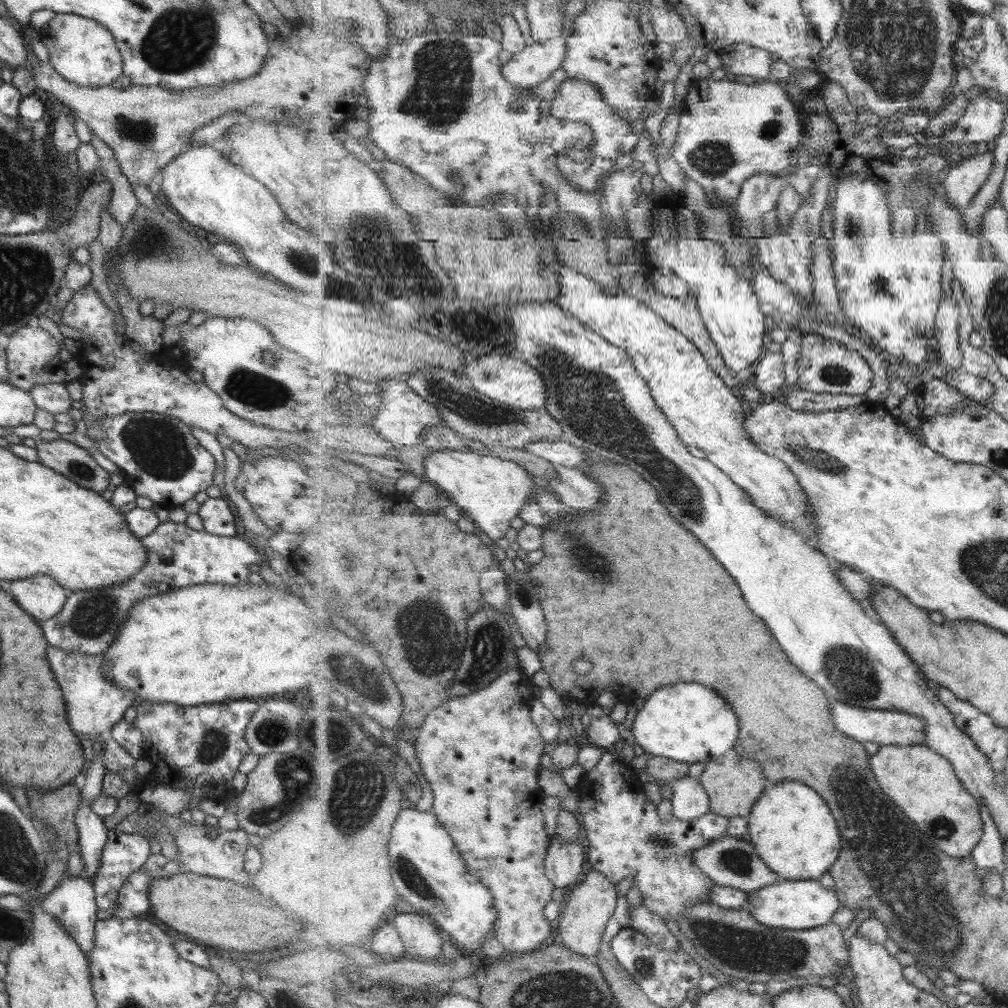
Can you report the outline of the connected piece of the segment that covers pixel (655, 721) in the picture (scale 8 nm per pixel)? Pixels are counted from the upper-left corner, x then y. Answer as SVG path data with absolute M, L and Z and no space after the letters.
M697 682L658 688L642 708L637 709L631 729L636 744L652 756L664 756L689 764L707 763L722 757L733 748L739 736L737 716L729 704L715 690Z

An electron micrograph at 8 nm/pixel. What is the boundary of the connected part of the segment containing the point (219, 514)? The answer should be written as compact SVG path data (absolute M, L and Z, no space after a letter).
M207 497L200 504L196 513L203 526L203 531L219 537L233 537L236 535L234 519L223 497Z

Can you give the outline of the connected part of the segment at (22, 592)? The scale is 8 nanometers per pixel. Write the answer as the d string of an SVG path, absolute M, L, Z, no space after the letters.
M46 575L6 582L5 589L36 622L54 618L67 600L67 592Z

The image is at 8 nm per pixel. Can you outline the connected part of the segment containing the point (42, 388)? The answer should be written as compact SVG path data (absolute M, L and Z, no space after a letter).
M62 383L36 384L28 393L36 408L49 414L67 413L67 410L75 405L65 391L65 384Z

